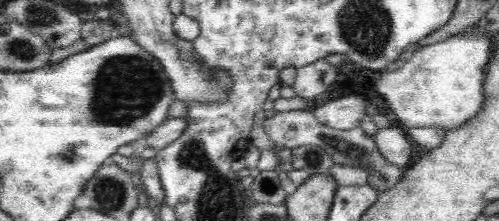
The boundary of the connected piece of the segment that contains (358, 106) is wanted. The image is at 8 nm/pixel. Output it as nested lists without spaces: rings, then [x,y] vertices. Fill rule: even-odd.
[[[348,95],[331,100],[322,107],[314,106],[311,110],[320,123],[332,129],[346,131],[360,127],[364,118],[368,116],[368,107],[368,101],[364,97]]]

